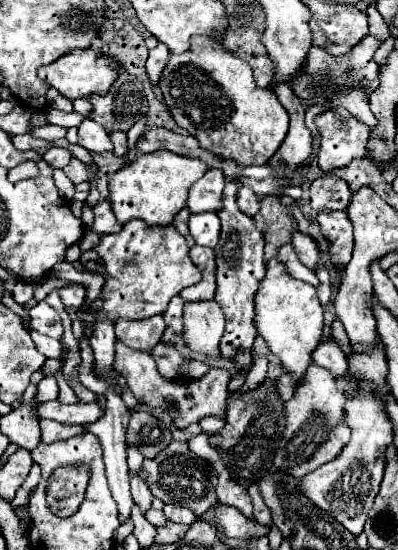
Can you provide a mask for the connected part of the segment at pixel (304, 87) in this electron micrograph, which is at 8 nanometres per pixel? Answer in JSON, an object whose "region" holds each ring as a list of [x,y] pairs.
{"region":[[[366,36],[360,40],[360,44],[356,44],[356,48],[352,48],[348,54],[344,56],[330,56],[324,48],[320,46],[312,46],[310,54],[308,54],[308,62],[304,64],[304,68],[300,70],[298,78],[292,82],[292,90],[294,94],[304,100],[310,102],[314,106],[342,106],[348,108],[348,112],[352,112],[360,122],[368,124],[370,128],[376,126],[376,118],[370,112],[368,102],[364,100],[366,96],[366,86],[378,76],[378,66],[374,62],[374,52],[378,50],[380,40],[376,40],[374,36]]]}

